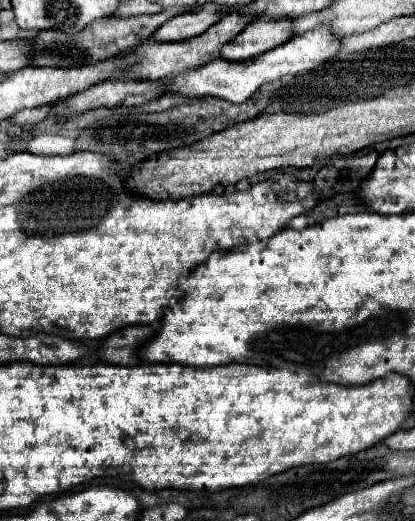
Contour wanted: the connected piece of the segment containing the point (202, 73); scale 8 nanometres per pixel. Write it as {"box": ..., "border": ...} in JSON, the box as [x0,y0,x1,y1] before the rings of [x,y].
{"box":[168,25,342,103],"border":[[[318,25],[316,29],[304,33],[304,37],[292,37],[284,45],[270,49],[268,53],[262,53],[260,57],[252,57],[252,61],[240,61],[240,65],[236,65],[236,61],[216,59],[202,67],[180,73],[174,79],[170,79],[168,91],[194,97],[194,99],[196,97],[220,97],[230,103],[244,103],[262,83],[316,69],[318,65],[330,61],[340,51],[340,47],[342,47],[342,37],[332,33],[326,25]]]}

